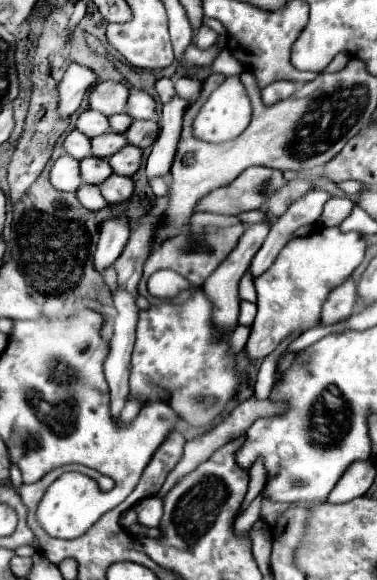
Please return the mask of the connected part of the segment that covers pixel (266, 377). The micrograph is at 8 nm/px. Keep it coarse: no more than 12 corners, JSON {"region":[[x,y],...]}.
{"region":[[292,334],[268,354],[260,366],[254,394],[270,396],[274,384],[274,368],[278,358],[298,334]]}

